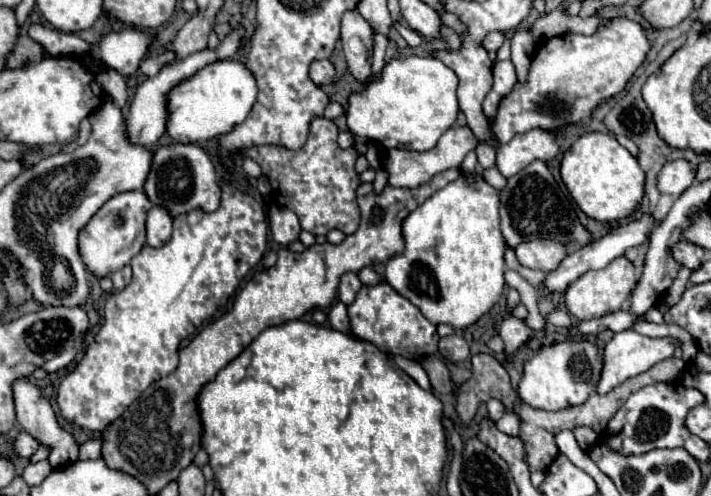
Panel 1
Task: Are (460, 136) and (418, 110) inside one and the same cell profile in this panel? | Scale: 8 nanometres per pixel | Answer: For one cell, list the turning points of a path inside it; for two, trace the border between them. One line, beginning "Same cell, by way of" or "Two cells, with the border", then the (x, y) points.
Two cells, with the border (383, 150), (407, 148), (409, 151), (416, 152), (431, 151), (431, 149), (438, 145), (439, 139), (445, 134), (445, 131), (448, 131), (456, 124)

